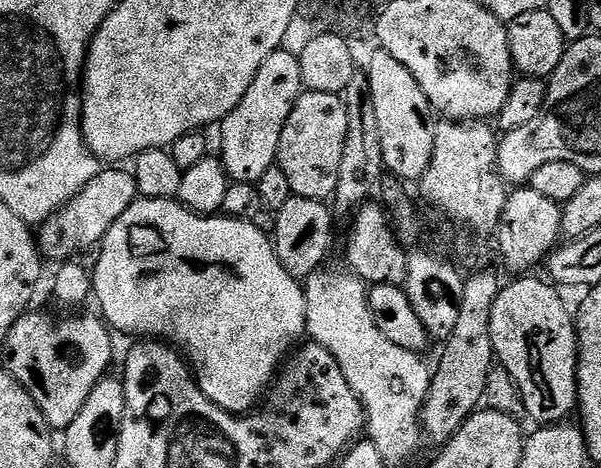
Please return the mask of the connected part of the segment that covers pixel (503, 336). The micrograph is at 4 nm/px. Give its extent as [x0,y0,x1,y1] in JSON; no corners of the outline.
[489,275,579,426]

